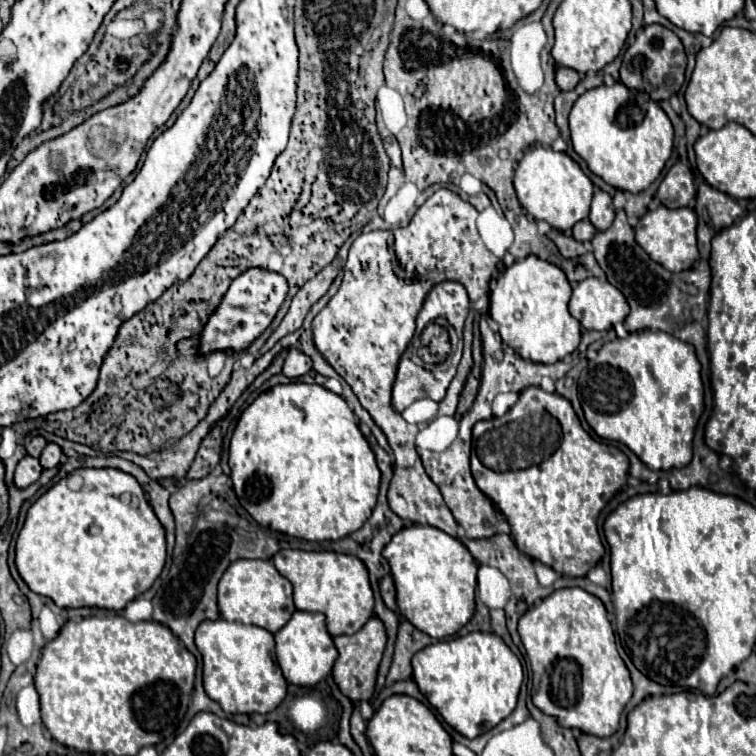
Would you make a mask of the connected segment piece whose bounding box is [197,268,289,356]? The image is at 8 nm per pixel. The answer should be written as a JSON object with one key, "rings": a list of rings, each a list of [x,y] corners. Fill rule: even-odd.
{"rings":[[[250,268],[236,277],[218,307],[209,316],[207,324],[203,324],[197,354],[211,354],[217,350],[223,352],[243,352],[251,342],[255,342],[261,332],[273,322],[277,310],[281,308],[287,296],[287,280],[279,272],[271,272],[267,268]],[[263,280],[265,280],[265,300],[263,300]]]}

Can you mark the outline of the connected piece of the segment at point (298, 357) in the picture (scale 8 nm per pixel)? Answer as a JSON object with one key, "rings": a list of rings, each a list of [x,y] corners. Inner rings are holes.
{"rings":[[[291,348],[285,358],[285,364],[283,364],[283,374],[287,378],[299,378],[299,376],[307,374],[311,368],[313,368],[311,358],[307,354],[303,354],[299,348]]]}

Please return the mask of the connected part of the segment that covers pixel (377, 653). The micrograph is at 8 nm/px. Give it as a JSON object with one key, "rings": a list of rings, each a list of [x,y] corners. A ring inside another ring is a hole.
{"rings":[[[371,616],[369,622],[355,634],[351,636],[335,636],[333,638],[337,650],[339,650],[339,658],[333,666],[333,678],[339,686],[339,690],[353,702],[357,700],[369,700],[375,692],[375,678],[377,678],[377,668],[385,650],[385,642],[387,642],[387,634],[385,634],[385,626],[377,616]]]}

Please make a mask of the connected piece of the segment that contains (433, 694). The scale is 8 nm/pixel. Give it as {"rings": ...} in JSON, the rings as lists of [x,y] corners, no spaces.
{"rings":[[[471,632],[449,642],[425,646],[415,654],[411,664],[413,680],[429,704],[449,726],[469,740],[489,732],[515,710],[523,684],[523,666],[519,658],[493,632]]]}

